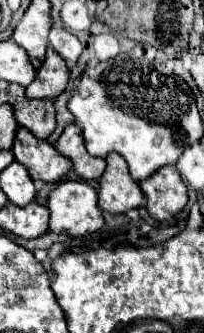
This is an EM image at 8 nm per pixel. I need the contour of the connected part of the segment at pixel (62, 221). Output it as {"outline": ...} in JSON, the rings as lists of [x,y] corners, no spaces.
{"outline":[[[62,181],[48,199],[50,209],[50,231],[54,233],[68,233],[72,237],[90,235],[104,225],[102,211],[98,207],[98,193],[86,181]]]}

